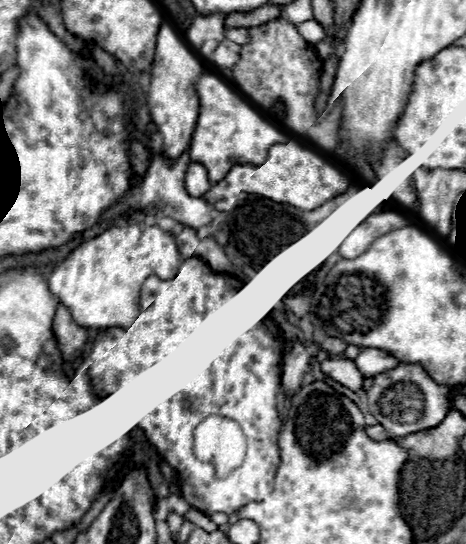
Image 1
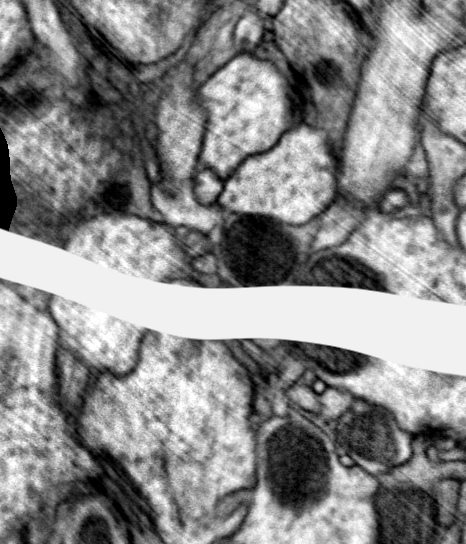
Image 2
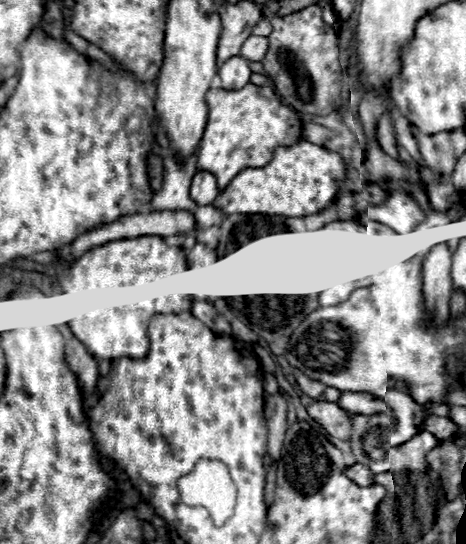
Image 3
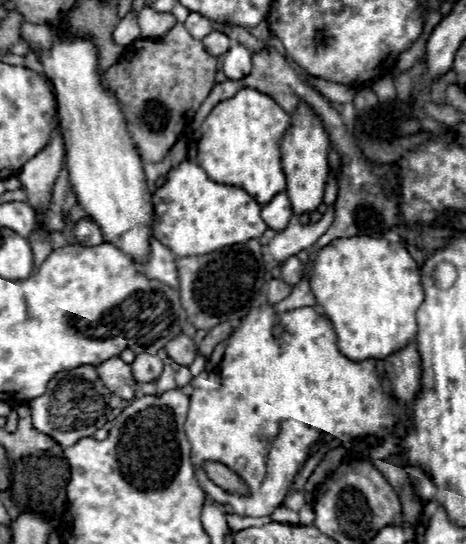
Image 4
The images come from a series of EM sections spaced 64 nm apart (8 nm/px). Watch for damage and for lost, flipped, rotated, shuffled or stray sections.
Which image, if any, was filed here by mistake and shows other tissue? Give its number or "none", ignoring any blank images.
none

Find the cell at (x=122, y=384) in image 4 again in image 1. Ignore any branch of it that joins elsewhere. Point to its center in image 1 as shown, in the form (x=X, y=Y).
(x=373, y=363)

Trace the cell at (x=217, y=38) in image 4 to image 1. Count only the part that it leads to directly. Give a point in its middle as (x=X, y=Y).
(x=228, y=55)

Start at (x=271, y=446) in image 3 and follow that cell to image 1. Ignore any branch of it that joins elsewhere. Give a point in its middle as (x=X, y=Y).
(x=295, y=365)

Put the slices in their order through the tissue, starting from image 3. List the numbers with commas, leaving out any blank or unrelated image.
3, 1, 2, 4

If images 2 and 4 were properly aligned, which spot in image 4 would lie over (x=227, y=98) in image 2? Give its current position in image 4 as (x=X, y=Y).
(x=258, y=127)

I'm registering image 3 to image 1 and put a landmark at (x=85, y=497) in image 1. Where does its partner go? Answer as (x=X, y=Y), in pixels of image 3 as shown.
(x=66, y=536)

